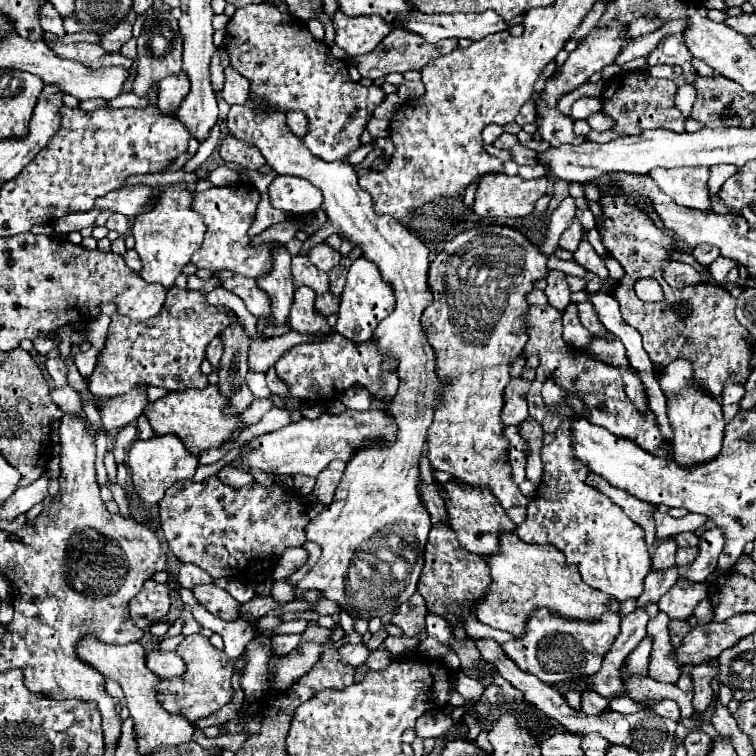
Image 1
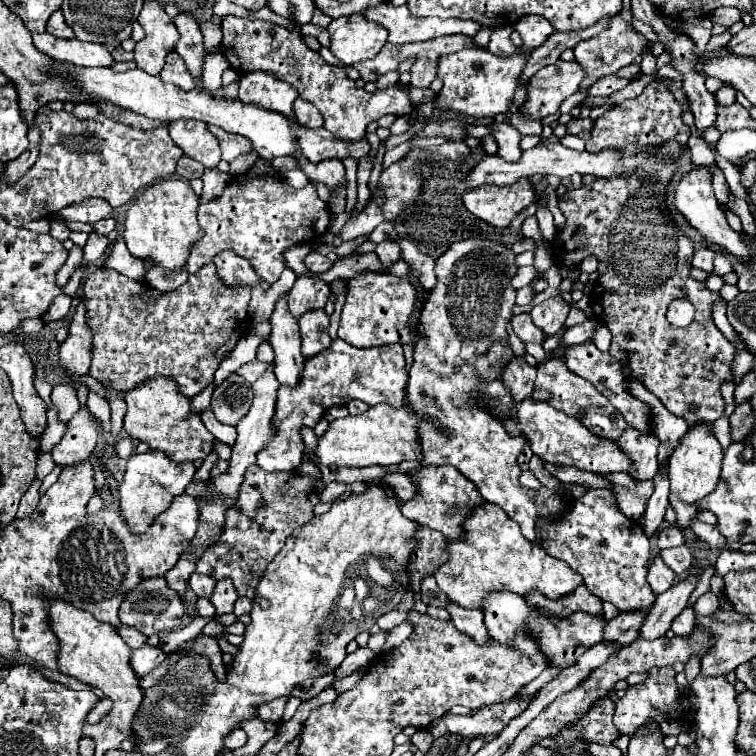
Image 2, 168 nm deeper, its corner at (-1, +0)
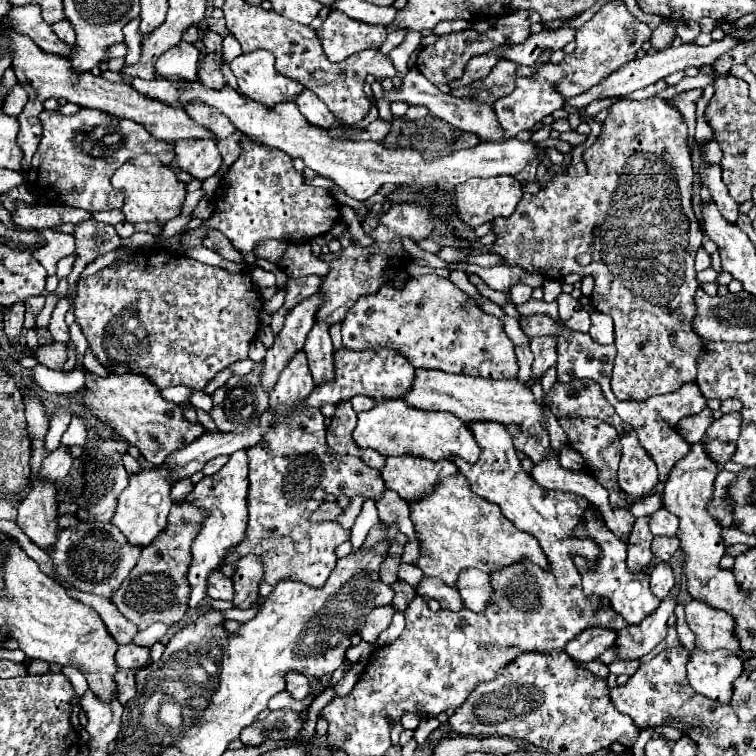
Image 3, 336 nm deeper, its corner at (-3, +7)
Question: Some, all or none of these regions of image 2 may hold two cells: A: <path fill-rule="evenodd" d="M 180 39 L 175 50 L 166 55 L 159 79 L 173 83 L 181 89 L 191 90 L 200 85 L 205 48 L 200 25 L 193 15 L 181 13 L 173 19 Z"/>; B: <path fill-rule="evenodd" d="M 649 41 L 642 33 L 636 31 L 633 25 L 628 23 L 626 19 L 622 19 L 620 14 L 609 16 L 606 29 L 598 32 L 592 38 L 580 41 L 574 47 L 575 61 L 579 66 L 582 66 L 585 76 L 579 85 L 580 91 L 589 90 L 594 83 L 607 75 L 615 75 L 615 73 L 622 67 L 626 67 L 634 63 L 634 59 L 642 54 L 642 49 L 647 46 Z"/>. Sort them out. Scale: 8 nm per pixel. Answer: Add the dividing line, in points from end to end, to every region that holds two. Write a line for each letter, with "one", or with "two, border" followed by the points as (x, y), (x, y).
A: two, border (175, 49), (185, 67), (199, 79)
B: one

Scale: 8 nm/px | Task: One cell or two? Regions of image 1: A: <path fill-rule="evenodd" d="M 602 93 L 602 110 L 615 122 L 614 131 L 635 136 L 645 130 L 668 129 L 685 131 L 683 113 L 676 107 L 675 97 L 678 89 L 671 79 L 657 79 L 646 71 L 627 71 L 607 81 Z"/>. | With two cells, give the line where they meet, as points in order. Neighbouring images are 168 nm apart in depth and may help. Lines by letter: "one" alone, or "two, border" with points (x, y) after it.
A: one

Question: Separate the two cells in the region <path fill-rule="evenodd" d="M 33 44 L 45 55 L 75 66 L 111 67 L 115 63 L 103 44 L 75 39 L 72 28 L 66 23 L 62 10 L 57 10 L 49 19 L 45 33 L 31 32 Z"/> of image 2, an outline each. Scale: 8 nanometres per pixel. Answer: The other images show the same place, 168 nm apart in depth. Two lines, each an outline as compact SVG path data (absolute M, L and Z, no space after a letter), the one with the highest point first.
M57 10L49 19L46 32L51 33L54 37L62 39L75 39L72 28L66 23L62 10Z
M31 32L33 44L45 55L75 66L84 67L111 67L115 63L111 53L103 44L84 42L79 39L62 39L51 33Z

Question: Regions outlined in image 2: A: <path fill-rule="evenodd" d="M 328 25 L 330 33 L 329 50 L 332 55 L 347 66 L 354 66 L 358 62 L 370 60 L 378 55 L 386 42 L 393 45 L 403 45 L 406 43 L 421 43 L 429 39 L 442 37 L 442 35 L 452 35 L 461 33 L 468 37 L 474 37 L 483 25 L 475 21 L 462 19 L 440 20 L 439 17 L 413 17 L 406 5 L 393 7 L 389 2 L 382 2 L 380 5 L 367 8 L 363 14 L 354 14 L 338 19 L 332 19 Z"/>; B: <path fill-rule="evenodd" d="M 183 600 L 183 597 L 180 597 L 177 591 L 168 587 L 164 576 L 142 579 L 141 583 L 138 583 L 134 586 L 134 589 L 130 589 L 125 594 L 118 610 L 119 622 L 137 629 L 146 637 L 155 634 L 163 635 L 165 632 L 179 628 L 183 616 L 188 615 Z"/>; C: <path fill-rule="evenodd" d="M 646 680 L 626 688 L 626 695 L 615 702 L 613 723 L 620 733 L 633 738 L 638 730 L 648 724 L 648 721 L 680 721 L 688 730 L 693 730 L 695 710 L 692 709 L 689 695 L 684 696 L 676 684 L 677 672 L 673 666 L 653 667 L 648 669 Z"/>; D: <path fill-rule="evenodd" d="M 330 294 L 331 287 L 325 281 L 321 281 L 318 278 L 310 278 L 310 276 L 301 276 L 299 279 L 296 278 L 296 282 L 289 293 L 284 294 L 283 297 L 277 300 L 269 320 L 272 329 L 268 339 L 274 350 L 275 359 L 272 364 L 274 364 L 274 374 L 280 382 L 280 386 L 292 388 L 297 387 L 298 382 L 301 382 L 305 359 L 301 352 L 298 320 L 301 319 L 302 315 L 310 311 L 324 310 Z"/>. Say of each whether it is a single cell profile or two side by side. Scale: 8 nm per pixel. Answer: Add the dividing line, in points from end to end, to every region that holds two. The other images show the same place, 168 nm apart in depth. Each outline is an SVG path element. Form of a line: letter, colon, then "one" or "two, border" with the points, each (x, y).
A: two, border (363, 14), (366, 19), (378, 22), (386, 29), (389, 41)
B: one
C: one
D: two, border (287, 294), (287, 309), (297, 320)

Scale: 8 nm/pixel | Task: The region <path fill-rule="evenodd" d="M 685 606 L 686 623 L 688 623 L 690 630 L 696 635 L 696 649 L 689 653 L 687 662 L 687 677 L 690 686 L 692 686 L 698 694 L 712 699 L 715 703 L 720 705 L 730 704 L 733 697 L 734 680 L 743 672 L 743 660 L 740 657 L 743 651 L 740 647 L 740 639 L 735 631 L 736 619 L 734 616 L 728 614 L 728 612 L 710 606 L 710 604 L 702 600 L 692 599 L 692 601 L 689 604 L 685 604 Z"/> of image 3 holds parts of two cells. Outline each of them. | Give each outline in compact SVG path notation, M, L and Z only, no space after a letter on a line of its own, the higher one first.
M692 599L685 606L686 623L696 635L696 649L704 652L725 651L737 655L743 653L735 631L734 616L702 600Z
M694 649L689 653L687 662L690 686L715 703L730 704L734 680L743 672L740 656L725 651L704 652Z

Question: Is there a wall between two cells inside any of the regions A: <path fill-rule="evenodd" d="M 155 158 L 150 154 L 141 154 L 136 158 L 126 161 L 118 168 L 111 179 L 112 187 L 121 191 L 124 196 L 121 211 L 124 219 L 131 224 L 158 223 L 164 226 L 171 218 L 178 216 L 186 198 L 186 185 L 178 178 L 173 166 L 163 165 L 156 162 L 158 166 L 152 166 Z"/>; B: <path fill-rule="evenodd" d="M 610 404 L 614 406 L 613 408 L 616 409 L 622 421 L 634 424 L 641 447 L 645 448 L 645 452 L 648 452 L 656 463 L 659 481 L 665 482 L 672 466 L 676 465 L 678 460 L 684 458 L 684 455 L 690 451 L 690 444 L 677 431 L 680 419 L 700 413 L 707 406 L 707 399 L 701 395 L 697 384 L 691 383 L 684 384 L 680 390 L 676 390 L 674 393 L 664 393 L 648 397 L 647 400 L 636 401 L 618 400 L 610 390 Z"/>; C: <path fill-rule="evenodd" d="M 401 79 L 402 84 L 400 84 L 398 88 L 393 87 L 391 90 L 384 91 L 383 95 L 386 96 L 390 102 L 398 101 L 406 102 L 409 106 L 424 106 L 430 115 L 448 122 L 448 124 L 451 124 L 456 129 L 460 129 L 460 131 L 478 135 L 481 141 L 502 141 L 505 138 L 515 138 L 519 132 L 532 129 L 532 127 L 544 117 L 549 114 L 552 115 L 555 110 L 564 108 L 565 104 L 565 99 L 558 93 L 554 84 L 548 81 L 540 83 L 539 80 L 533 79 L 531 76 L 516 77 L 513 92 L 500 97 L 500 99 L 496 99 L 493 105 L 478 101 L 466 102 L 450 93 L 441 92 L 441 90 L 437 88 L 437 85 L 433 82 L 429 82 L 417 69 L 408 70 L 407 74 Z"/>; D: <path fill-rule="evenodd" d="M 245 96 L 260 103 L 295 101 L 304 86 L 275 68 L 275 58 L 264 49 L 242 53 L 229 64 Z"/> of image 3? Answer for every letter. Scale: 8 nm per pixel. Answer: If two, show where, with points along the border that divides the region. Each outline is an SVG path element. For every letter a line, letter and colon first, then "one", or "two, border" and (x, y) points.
A: one
B: one
C: two, border (493, 105), (492, 109), (506, 137)
D: one

